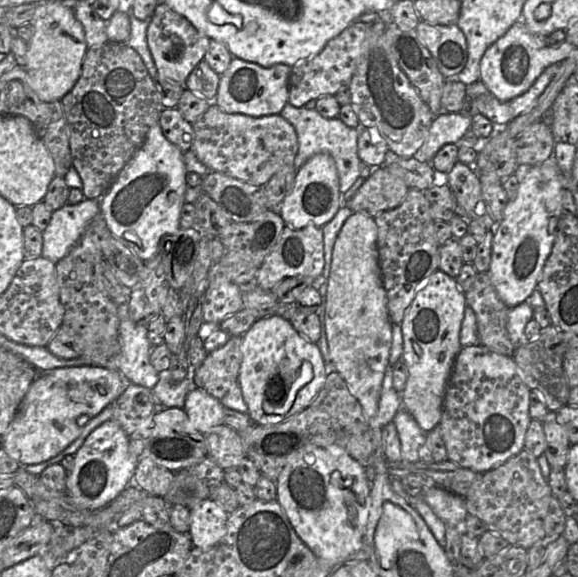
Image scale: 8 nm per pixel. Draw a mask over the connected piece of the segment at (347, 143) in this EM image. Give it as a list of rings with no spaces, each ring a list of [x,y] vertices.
[[[287,102],[280,115],[290,122],[297,133],[298,151],[294,160],[296,172],[314,155],[330,155],[336,164],[339,177],[339,191],[343,195],[355,183],[359,175],[360,158],[358,156],[358,137],[360,129],[345,125],[338,117],[324,118],[318,111],[295,107]]]

